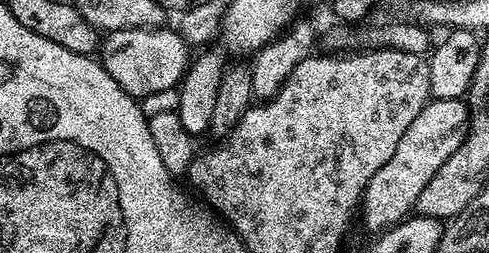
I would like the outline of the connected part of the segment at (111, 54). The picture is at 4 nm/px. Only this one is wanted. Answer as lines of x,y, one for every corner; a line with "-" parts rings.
136,28
109,32
98,49
104,69
131,97
143,99
158,91
176,89
184,80
190,64
190,46
175,28

